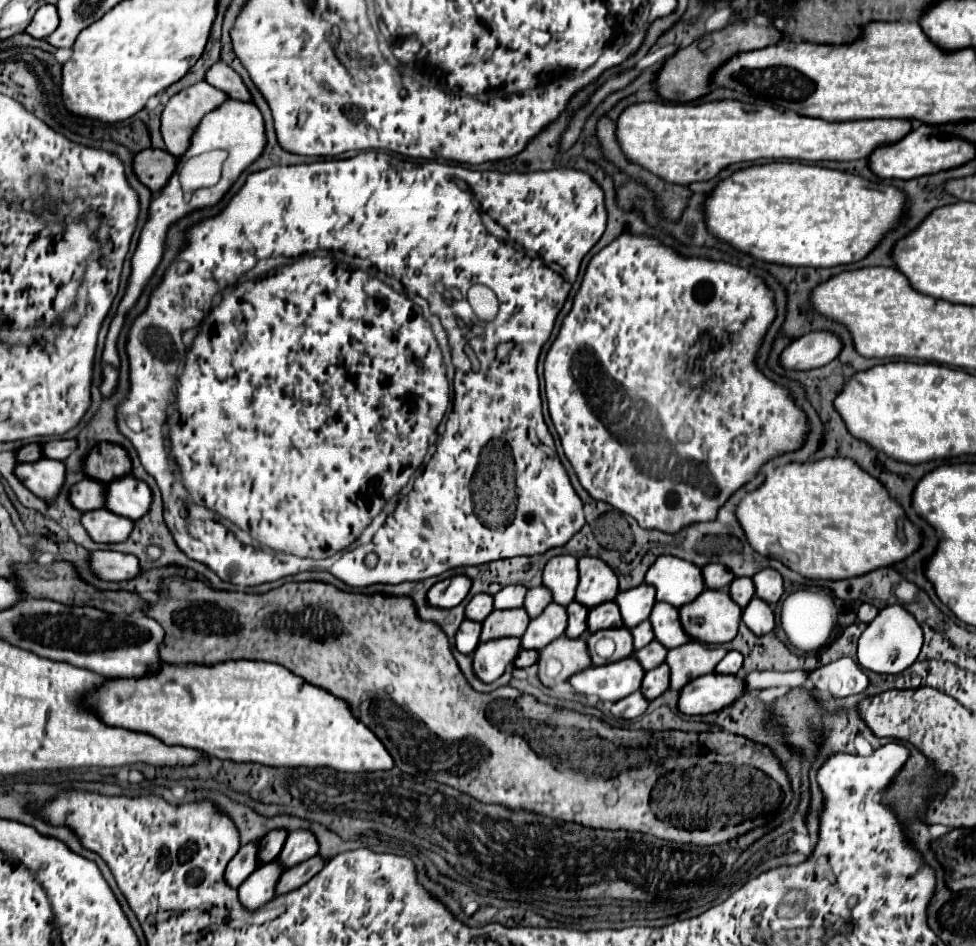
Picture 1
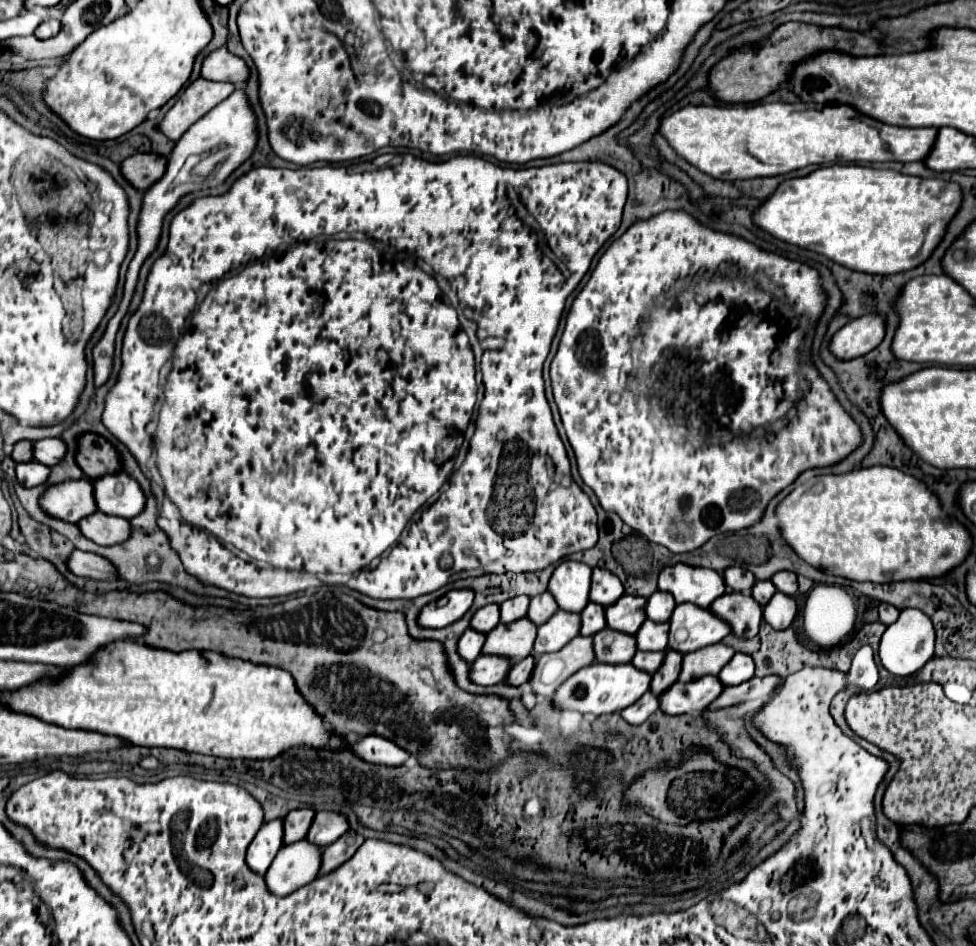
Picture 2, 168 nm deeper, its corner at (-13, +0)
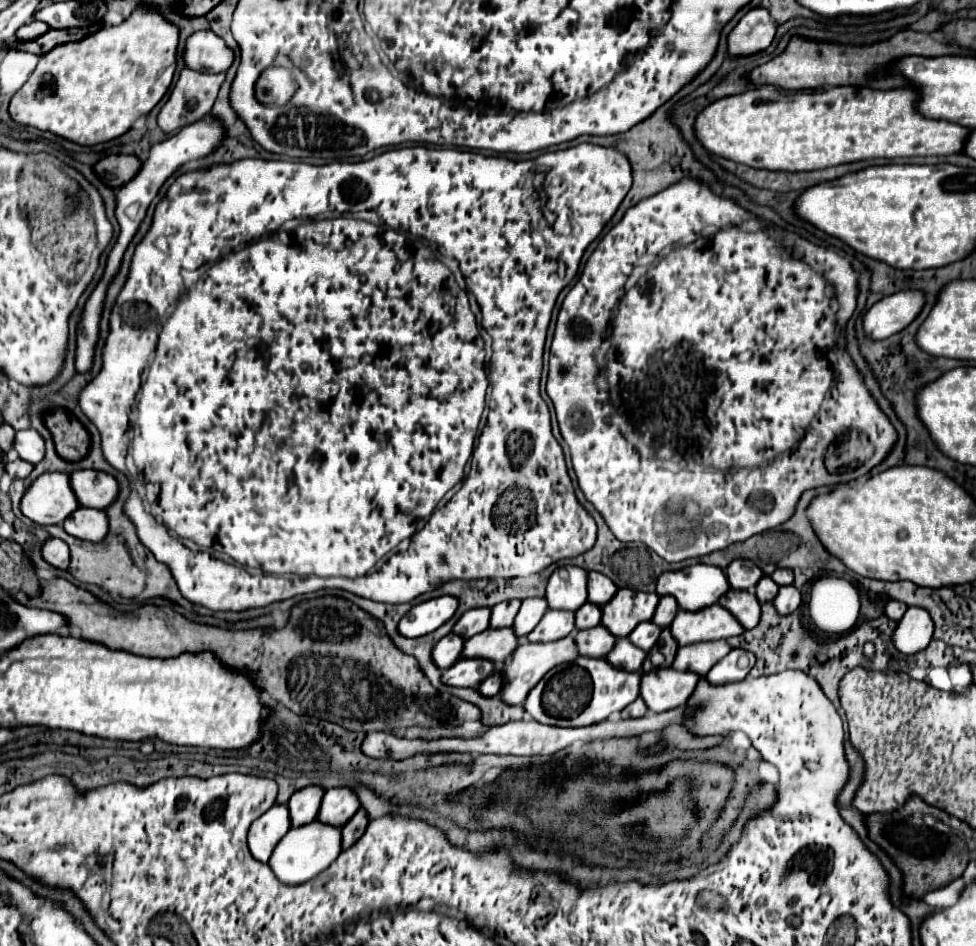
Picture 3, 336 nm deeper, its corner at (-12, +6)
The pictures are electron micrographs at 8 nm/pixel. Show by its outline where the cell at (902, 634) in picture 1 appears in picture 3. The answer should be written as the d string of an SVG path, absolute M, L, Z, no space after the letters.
M908 607L904 617L896 623L892 643L902 655L916 655L928 647L934 633L934 621L922 607Z

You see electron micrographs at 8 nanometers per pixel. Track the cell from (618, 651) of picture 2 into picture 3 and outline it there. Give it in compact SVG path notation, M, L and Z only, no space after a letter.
M598 625L586 631L578 631L576 633L576 643L578 643L578 651L580 655L586 657L606 657L614 645L616 645L616 637L606 631L606 627Z

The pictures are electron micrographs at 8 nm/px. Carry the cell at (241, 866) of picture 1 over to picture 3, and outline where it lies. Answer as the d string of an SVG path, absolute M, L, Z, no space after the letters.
M286 805L270 807L262 817L258 817L248 831L248 847L254 859L268 863L276 843L290 831L290 817Z

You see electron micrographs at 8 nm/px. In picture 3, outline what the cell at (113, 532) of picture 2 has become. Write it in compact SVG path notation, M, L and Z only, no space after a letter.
M80 507L78 511L74 511L74 515L70 515L62 525L70 535L84 541L94 541L94 543L106 539L110 531L106 511L88 509L88 507Z

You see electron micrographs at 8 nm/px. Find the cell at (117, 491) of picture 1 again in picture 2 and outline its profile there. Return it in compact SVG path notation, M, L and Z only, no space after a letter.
M113 473L93 481L93 497L97 509L107 515L131 519L143 511L145 495L135 479L127 473Z

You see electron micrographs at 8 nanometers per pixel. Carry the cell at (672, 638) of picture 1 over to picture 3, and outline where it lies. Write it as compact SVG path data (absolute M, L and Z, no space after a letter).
M714 603L698 611L680 609L670 625L670 631L676 643L682 647L698 641L716 641L728 639L732 635L742 635L744 629L734 619L734 615L730 615L730 611Z

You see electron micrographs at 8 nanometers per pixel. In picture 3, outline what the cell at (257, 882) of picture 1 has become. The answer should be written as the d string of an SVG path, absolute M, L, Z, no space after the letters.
M312 821L310 825L290 829L282 837L282 843L278 843L278 847L274 849L274 855L270 857L268 865L274 871L276 879L284 885L300 885L324 871L340 855L340 851L340 827L330 827L326 823Z

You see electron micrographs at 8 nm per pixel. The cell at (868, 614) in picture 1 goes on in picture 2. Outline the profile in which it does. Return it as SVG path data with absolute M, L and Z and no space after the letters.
M881 603L881 605L879 605L879 621L885 623L885 625L891 625L893 621L897 621L899 613L901 613L901 611L899 611L897 607L889 605L889 603Z

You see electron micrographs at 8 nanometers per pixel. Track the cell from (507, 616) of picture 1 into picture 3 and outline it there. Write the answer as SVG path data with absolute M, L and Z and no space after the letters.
M512 627L486 629L466 639L462 657L482 657L494 663L504 663L518 649L518 645L520 645L520 637L514 633Z

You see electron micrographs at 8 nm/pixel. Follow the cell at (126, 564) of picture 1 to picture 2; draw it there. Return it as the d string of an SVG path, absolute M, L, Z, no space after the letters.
M77 549L69 555L67 569L73 575L89 577L89 579L101 579L101 581L117 577L115 567L111 567L107 559L103 559L95 553L85 553L85 551L77 551Z

